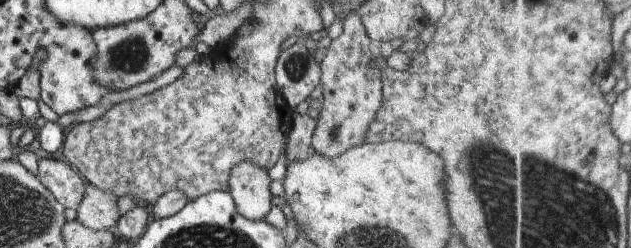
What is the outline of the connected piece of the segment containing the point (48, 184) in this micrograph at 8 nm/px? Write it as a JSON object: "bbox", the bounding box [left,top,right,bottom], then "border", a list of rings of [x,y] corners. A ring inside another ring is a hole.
{"bbox":[36,158,84,210],"border":[[[39,158],[37,160],[36,174],[38,180],[42,183],[42,186],[47,188],[57,202],[64,208],[73,208],[75,210],[80,204],[82,194],[84,194],[82,180],[80,180],[78,174],[73,172],[66,164],[54,158]]]}

